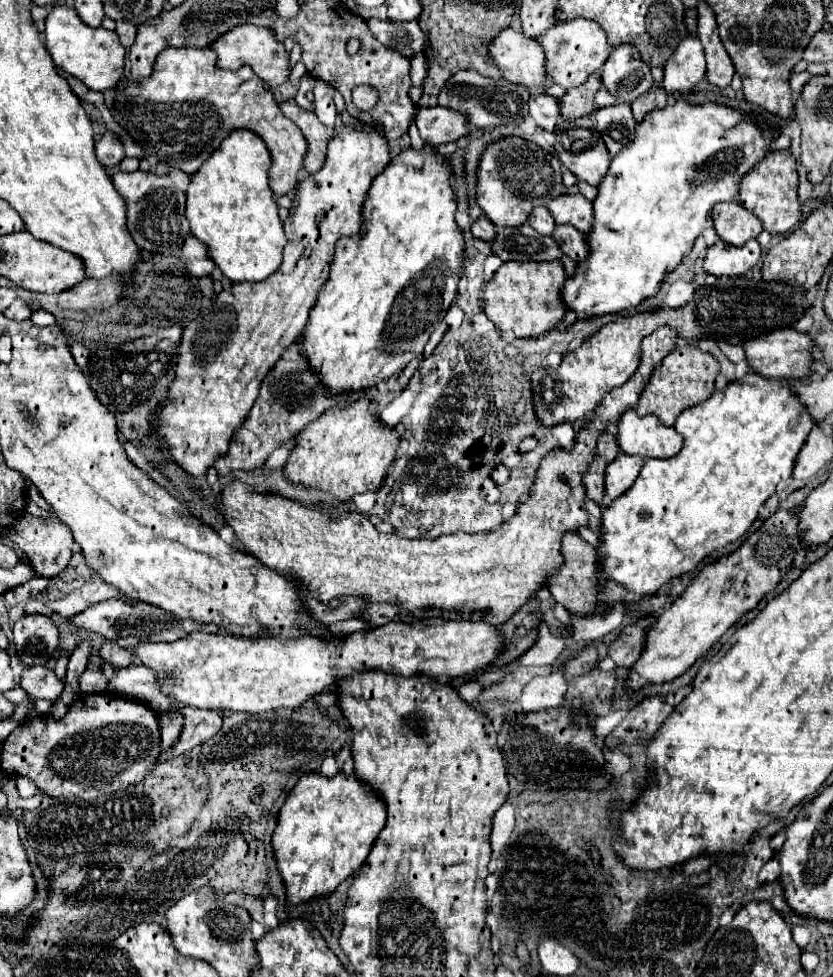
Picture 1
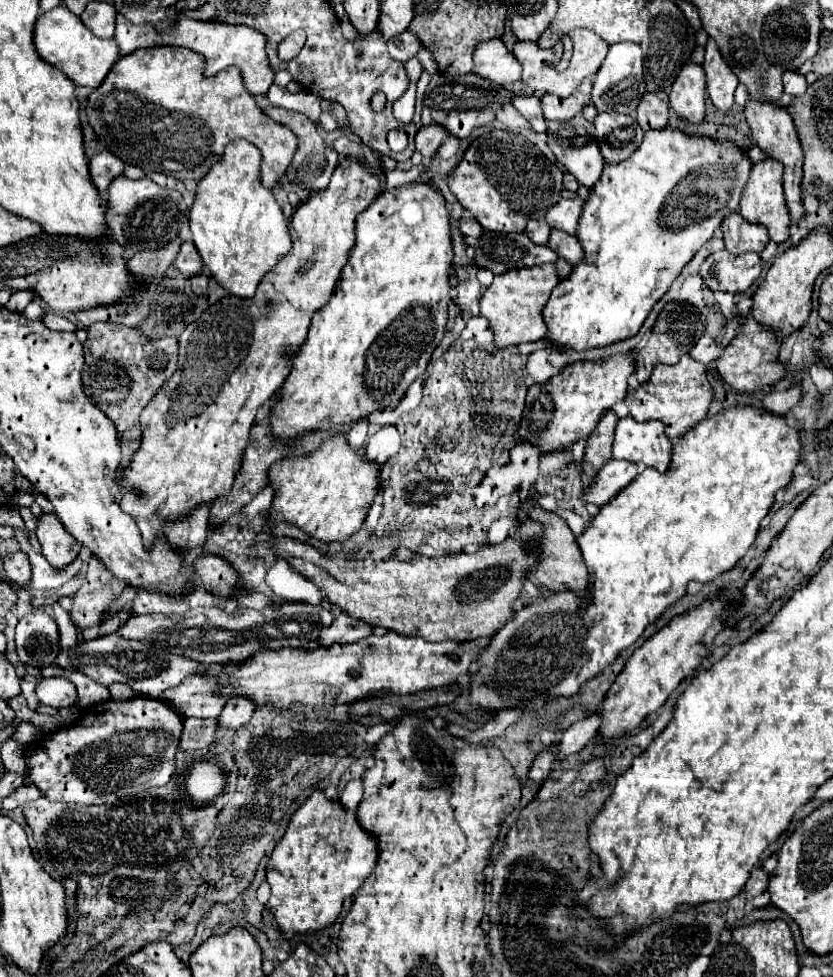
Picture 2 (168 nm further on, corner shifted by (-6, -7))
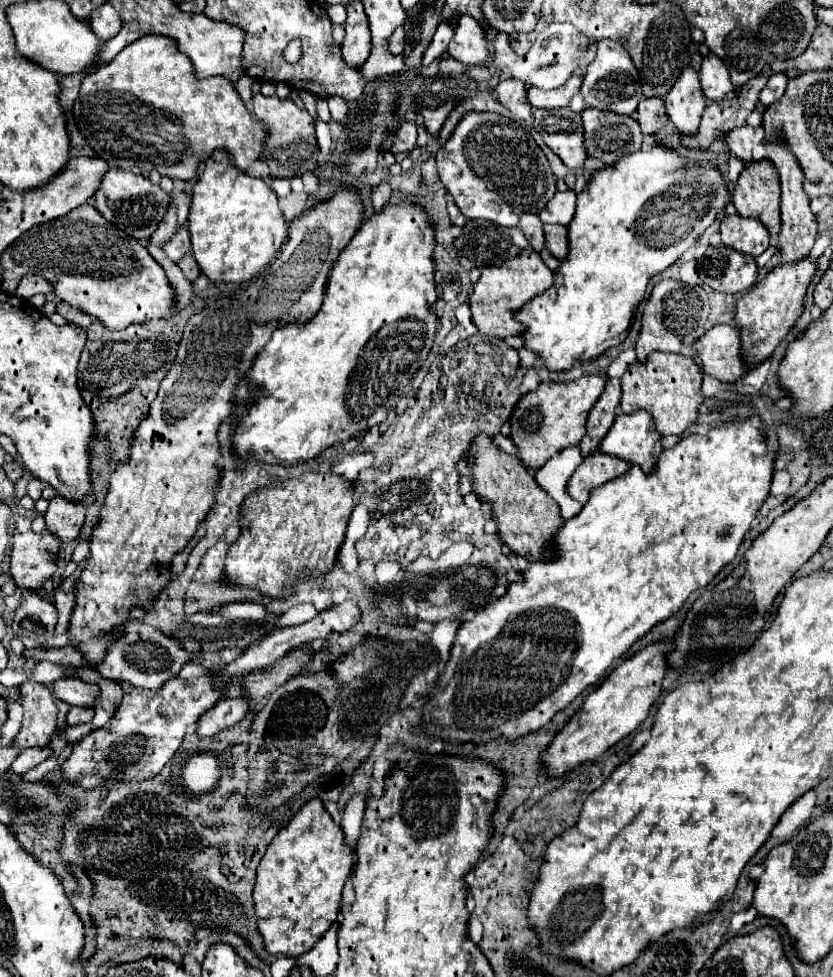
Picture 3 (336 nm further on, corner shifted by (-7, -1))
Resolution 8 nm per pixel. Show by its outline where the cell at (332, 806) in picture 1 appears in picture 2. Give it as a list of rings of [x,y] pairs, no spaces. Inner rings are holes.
[[[313,791],[301,809],[293,813],[289,827],[281,841],[275,845],[265,869],[267,883],[271,885],[271,897],[265,907],[273,913],[281,935],[291,939],[297,933],[317,933],[331,927],[343,911],[343,901],[355,895],[355,891],[373,871],[375,855],[375,843],[371,843],[371,835],[363,835],[363,831],[359,831],[355,813],[345,811],[337,801],[329,801],[323,791]]]

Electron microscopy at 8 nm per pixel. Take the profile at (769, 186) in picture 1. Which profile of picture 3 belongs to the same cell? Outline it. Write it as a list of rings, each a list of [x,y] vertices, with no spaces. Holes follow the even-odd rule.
[[[760,159],[744,167],[738,177],[738,183],[732,189],[732,203],[742,217],[760,219],[772,235],[780,233],[780,179],[772,161]]]

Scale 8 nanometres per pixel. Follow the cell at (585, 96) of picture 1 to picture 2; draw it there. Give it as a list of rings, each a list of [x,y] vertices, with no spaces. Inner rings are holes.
[[[575,91],[569,97],[557,97],[557,95],[543,95],[541,105],[543,105],[543,115],[547,121],[567,121],[573,119],[575,115],[581,115],[581,109],[589,103],[589,97],[581,95]]]

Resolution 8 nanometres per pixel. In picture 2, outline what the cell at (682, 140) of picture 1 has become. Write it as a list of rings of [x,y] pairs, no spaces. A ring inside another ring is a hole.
[[[663,129],[663,131],[649,131],[645,133],[645,139],[641,143],[641,147],[625,161],[617,163],[617,165],[605,165],[601,179],[589,189],[589,197],[583,205],[583,213],[579,217],[579,225],[577,225],[577,239],[585,251],[585,257],[579,265],[573,267],[571,275],[567,279],[563,279],[551,293],[547,305],[543,307],[543,321],[547,325],[547,341],[551,341],[551,345],[557,351],[563,349],[573,349],[573,351],[587,351],[587,349],[595,349],[595,347],[607,347],[625,339],[631,339],[639,333],[645,317],[649,315],[649,311],[653,309],[653,305],[661,299],[661,295],[671,287],[671,283],[677,279],[677,275],[681,273],[681,269],[693,259],[693,255],[701,249],[701,245],[713,237],[715,229],[721,225],[721,221],[729,215],[735,213],[739,207],[739,199],[741,199],[741,191],[747,183],[751,171],[751,161],[745,157],[745,153],[741,153],[733,143],[719,143],[715,139],[707,139],[707,137],[689,137],[681,131],[671,131],[671,129]]]

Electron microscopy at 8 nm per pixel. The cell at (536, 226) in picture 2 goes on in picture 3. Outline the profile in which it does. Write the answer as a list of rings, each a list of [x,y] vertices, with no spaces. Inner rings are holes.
[[[524,213],[520,217],[518,227],[524,231],[524,235],[530,241],[532,249],[540,253],[544,249],[544,241],[546,241],[544,239],[544,223],[540,221],[540,217],[538,215],[532,215],[532,213]]]

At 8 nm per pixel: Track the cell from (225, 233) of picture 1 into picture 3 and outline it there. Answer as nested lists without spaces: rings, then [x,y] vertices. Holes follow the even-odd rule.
[[[224,149],[212,153],[204,163],[204,173],[192,189],[188,223],[194,259],[210,281],[250,281],[274,261],[286,239],[286,219],[272,187],[236,169]]]

